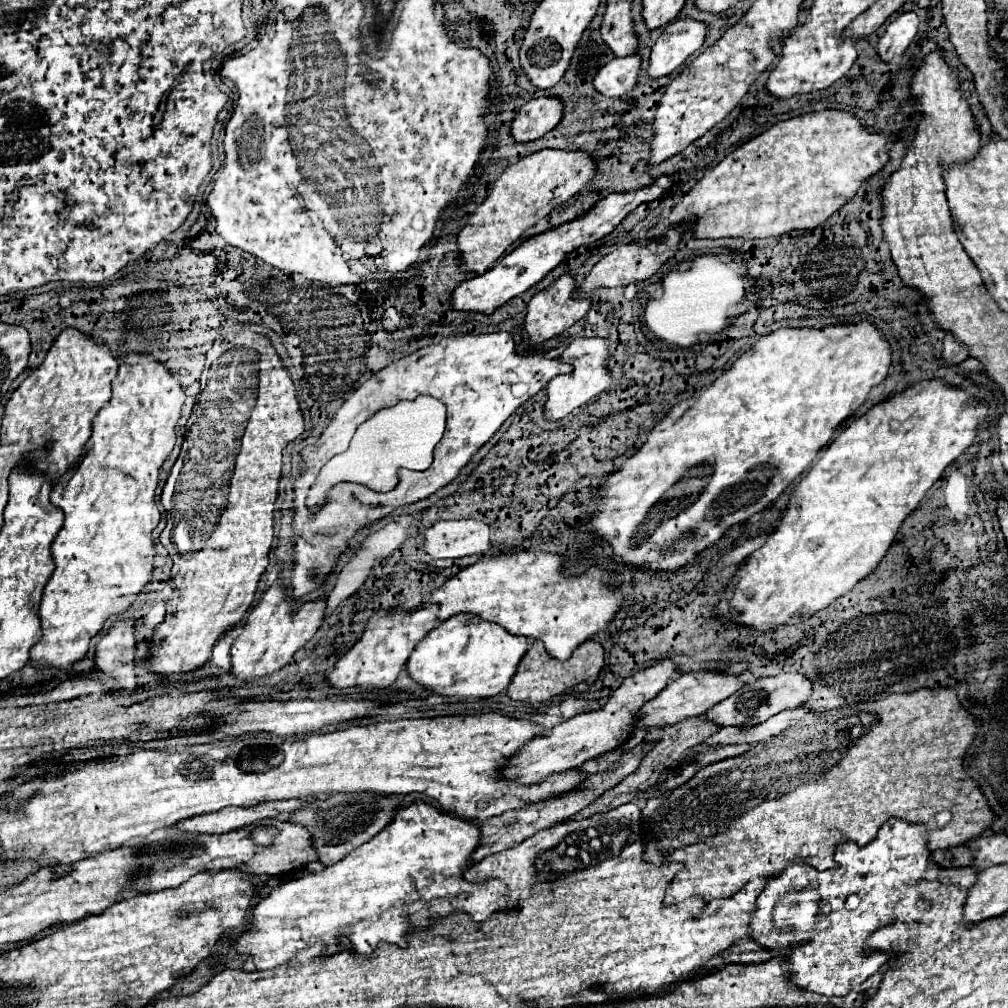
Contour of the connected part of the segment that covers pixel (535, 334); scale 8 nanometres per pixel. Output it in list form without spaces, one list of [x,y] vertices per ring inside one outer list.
[[[565,271],[547,289],[539,291],[527,305],[525,329],[529,333],[531,343],[541,343],[541,341],[547,341],[547,339],[563,333],[567,327],[577,323],[589,311],[589,307],[591,307],[591,299],[575,299],[575,279],[569,271]]]

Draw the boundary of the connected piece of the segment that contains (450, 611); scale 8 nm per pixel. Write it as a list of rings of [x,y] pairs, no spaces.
[[[529,551],[481,559],[427,595],[423,605],[439,603],[439,619],[449,619],[465,611],[499,623],[509,633],[539,637],[553,657],[565,661],[583,641],[611,625],[623,603],[623,593],[617,587],[619,573],[601,569],[595,559],[581,575],[567,575],[563,559],[565,557],[557,553],[533,555]]]

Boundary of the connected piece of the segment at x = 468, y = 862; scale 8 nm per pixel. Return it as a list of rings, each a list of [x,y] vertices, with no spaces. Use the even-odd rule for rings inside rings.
[[[411,803],[403,809],[397,811],[397,815],[393,817],[393,821],[381,831],[377,833],[377,837],[373,837],[369,843],[363,843],[361,847],[353,849],[349,855],[345,855],[341,861],[337,861],[335,865],[329,865],[323,873],[317,873],[317,875],[303,875],[299,879],[291,879],[279,887],[275,887],[265,899],[261,899],[255,907],[253,907],[253,913],[251,913],[251,923],[249,927],[239,935],[237,939],[237,945],[235,949],[239,953],[245,953],[245,955],[251,955],[253,961],[255,961],[255,969],[273,969],[273,967],[279,967],[279,965],[285,965],[289,963],[289,959],[293,959],[299,951],[315,945],[317,941],[323,941],[327,943],[325,945],[325,951],[327,955],[333,955],[333,953],[339,953],[341,951],[341,939],[349,939],[349,945],[351,949],[357,953],[357,955],[371,955],[377,947],[379,941],[387,941],[387,943],[397,943],[397,945],[403,945],[403,939],[407,935],[407,931],[411,927],[427,927],[429,925],[429,919],[431,917],[441,917],[441,915],[447,915],[451,911],[465,911],[469,913],[475,921],[485,921],[487,917],[491,917],[495,911],[500,910],[500,899],[507,894],[507,886],[499,879],[485,879],[485,881],[467,881],[463,877],[465,869],[471,869],[473,867],[473,853],[477,849],[481,841],[481,831],[477,825],[469,823],[469,821],[461,821],[459,817],[453,817],[451,813],[441,813],[437,811],[437,807],[429,805],[429,803]]]

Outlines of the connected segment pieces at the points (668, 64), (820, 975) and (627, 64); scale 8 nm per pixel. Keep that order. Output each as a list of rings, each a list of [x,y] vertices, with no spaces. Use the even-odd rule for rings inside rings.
[[[677,17],[669,23],[661,37],[655,41],[651,49],[649,61],[649,77],[661,77],[673,73],[677,67],[685,63],[689,55],[693,55],[705,41],[707,25],[703,21],[695,21],[689,17]]]
[[[891,817],[879,827],[879,833],[873,843],[859,847],[853,841],[841,843],[835,849],[835,867],[827,871],[817,871],[807,863],[793,863],[789,865],[783,875],[773,877],[763,893],[757,899],[757,913],[753,915],[753,939],[765,947],[771,949],[773,953],[781,951],[789,955],[789,969],[791,969],[791,979],[795,985],[833,997],[833,995],[845,995],[853,987],[861,985],[867,977],[877,973],[869,961],[869,955],[865,955],[863,947],[869,935],[873,935],[878,929],[895,923],[897,919],[904,921],[915,921],[919,927],[919,933],[925,931],[927,927],[941,927],[941,925],[951,925],[959,923],[963,919],[963,907],[965,907],[965,897],[967,891],[977,883],[979,871],[973,867],[941,867],[931,859],[931,849],[927,845],[929,841],[929,827],[925,823],[909,823],[905,819]],[[787,883],[809,883],[807,887],[817,887],[819,891],[819,901],[827,903],[833,899],[835,909],[819,909],[817,913],[817,923],[815,925],[803,925],[803,927],[793,927],[793,925],[781,925],[775,929],[773,925],[773,905],[787,893],[795,889],[787,889]]]
[[[615,57],[595,75],[593,85],[605,97],[621,97],[637,87],[637,77],[641,71],[641,57]]]

